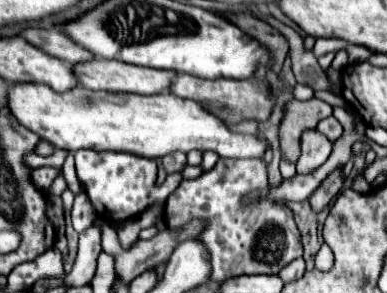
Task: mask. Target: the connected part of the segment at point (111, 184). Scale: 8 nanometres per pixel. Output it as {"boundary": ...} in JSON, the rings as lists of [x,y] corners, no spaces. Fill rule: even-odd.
{"boundary":[[[81,149],[75,153],[75,167],[83,191],[93,203],[97,215],[105,221],[121,223],[131,219],[155,201],[151,191],[157,181],[157,163],[153,159],[135,157],[131,153],[95,153],[91,149]]]}

